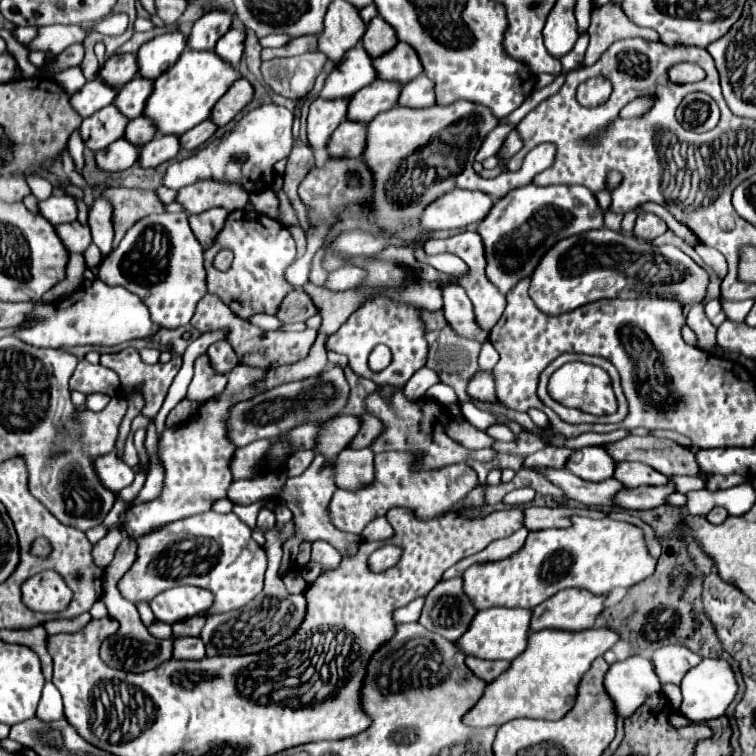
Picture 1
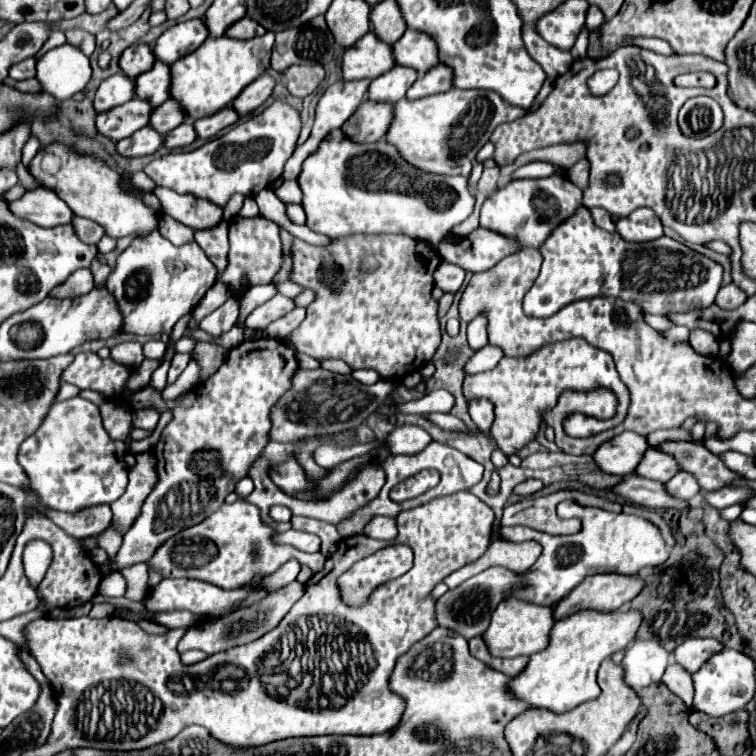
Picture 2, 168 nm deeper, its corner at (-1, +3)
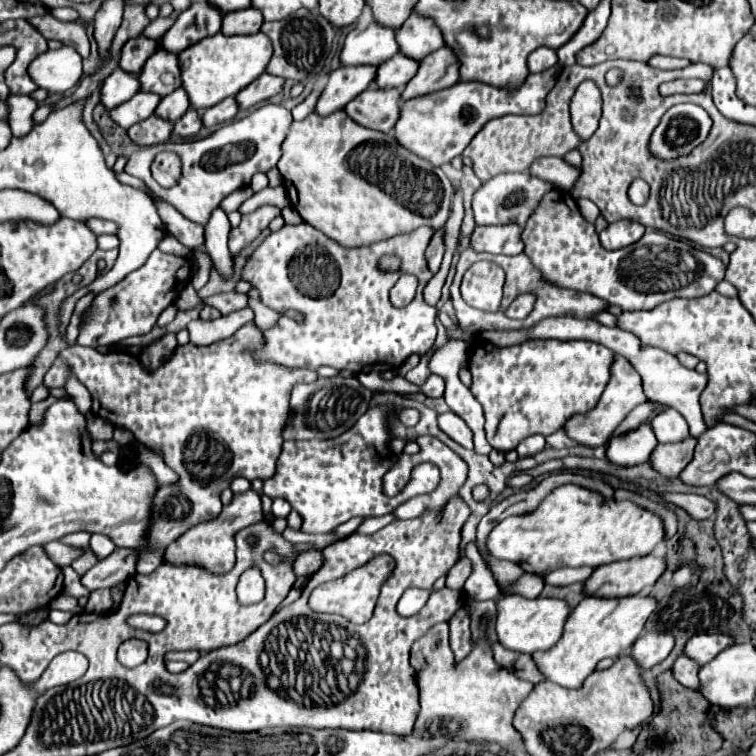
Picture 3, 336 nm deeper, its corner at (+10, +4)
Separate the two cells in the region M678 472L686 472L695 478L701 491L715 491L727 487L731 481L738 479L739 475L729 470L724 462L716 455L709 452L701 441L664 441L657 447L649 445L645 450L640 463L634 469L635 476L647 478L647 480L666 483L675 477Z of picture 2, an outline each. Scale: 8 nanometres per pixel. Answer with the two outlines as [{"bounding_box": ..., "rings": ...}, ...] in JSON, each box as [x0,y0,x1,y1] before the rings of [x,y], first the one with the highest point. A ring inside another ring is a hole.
[{"bounding_box":[657,441,739,491],"rings":[[[664,441],[657,445],[657,449],[672,456],[681,472],[691,474],[701,491],[721,490],[739,478],[720,458],[709,452],[701,441]]]},{"bounding_box":[633,445,681,483],"rings":[[[649,445],[633,474],[647,478],[647,480],[666,483],[678,472],[681,472],[680,468],[672,456],[665,454],[653,445]]]}]

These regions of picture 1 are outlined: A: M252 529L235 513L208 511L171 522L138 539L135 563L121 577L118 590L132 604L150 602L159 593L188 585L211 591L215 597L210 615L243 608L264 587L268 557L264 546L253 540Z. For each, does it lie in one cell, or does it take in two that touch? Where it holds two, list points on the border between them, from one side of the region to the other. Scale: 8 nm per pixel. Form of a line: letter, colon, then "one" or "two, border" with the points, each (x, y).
A: one

